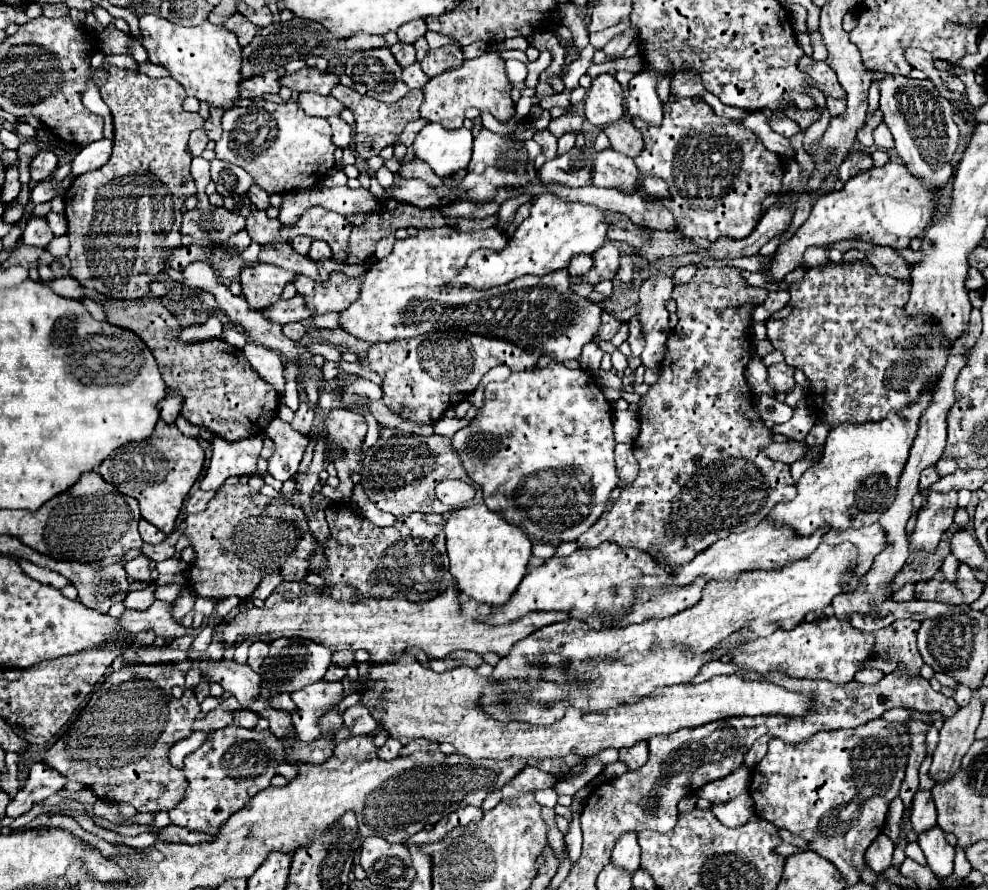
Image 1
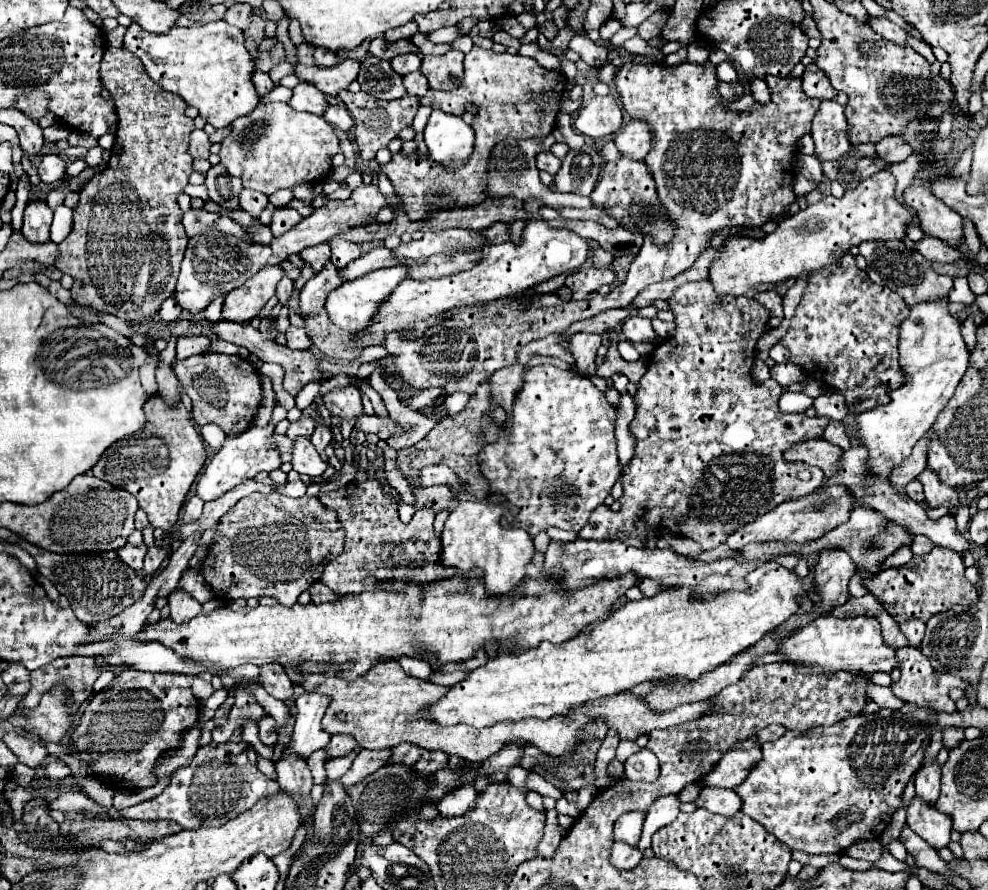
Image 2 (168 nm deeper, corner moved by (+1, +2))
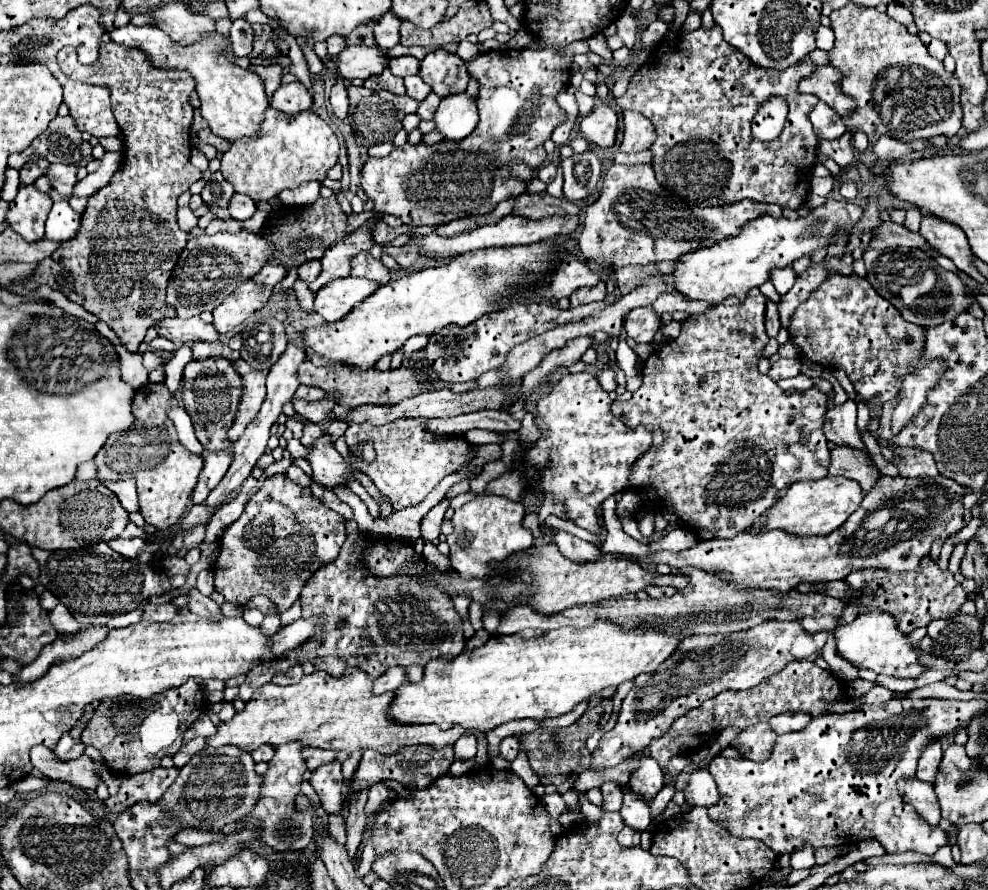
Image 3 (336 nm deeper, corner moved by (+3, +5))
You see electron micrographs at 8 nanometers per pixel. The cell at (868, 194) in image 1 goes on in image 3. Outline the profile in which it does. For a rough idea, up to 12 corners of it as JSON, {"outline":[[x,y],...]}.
{"outline":[[847,200],[797,220],[761,216],[735,238],[683,254],[675,290],[743,300],[803,254],[851,232]]}

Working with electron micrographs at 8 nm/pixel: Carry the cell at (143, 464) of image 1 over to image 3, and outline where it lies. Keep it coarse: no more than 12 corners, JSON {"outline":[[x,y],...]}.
{"outline":[[165,384],[95,456],[99,478],[137,482],[139,510],[175,526],[203,460],[177,440]]}

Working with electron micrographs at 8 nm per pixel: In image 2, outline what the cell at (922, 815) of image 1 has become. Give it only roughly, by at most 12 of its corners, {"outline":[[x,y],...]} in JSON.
{"outline":[[927,761],[915,775],[917,797],[929,805],[939,799],[941,769]]}

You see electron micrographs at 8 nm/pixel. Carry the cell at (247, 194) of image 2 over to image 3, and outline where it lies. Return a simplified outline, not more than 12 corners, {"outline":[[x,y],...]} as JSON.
{"outline":[[233,194],[229,212],[235,220],[255,214],[255,202],[245,194]]}

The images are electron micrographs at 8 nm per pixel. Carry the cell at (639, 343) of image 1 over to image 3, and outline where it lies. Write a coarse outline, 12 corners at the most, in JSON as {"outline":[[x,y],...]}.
{"outline":[[635,308],[625,316],[625,332],[649,344],[661,326],[653,308]]}

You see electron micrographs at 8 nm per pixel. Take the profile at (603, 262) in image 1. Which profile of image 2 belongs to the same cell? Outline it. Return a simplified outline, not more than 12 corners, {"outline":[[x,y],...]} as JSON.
{"outline":[[595,267],[579,269],[565,285],[573,299],[587,299],[601,285],[611,285],[615,273]]}

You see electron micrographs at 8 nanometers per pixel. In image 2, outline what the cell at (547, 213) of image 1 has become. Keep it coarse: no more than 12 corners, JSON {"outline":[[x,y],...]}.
{"outline":[[541,217],[473,269],[403,279],[359,347],[579,269],[589,241]]}

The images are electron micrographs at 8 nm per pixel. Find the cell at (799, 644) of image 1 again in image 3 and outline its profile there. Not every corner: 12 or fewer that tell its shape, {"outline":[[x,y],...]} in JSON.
{"outline":[[857,616],[833,630],[859,668],[919,678],[927,668],[895,618]]}

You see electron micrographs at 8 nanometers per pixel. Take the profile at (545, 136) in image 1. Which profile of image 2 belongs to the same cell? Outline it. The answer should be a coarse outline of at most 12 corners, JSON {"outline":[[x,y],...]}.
{"outline":[[551,151],[537,155],[537,167],[555,175],[561,161]]}

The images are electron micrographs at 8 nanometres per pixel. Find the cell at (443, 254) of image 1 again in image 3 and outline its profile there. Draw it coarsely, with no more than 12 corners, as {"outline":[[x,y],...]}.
{"outline":[[367,278],[333,280],[315,294],[315,312],[337,322],[377,288]]}

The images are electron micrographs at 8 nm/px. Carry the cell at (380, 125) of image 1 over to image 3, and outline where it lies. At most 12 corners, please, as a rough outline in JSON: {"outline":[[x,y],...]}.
{"outline":[[349,86],[353,130],[365,148],[393,142],[419,102]]}

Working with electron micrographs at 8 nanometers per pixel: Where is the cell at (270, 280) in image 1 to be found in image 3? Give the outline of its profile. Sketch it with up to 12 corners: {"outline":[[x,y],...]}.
{"outline":[[243,282],[213,310],[213,326],[227,334],[261,310],[271,288]]}

